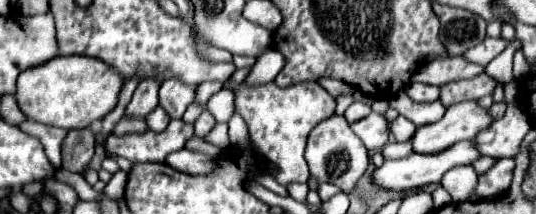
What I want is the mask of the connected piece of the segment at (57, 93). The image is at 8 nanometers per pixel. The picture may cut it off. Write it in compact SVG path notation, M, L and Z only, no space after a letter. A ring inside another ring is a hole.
M55 56L49 62L31 66L23 70L17 78L17 104L21 112L33 120L41 122L47 126L57 126L57 128L87 128L91 122L101 120L109 110L113 110L113 104L117 104L119 90L121 90L123 78L105 62L89 56Z

